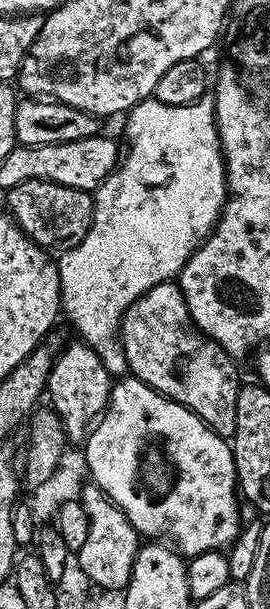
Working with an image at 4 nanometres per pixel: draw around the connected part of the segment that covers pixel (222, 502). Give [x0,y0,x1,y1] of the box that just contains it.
[84,376,244,558]

